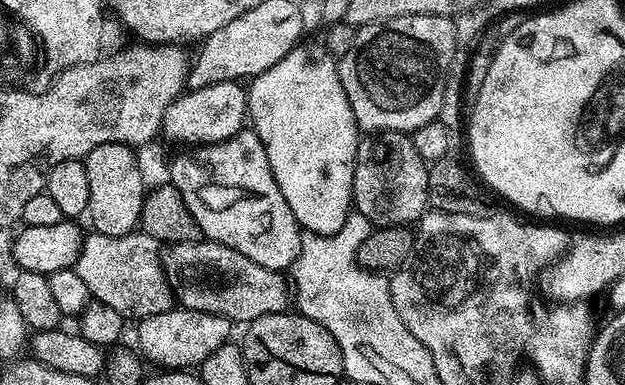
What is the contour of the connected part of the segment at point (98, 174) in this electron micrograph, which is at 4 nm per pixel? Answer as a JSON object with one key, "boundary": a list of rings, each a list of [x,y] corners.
{"boundary":[[[116,142],[101,144],[93,148],[93,152],[89,152],[82,161],[89,176],[89,204],[86,217],[91,218],[90,229],[105,236],[136,233],[145,193],[145,185],[138,171],[136,151]]]}

